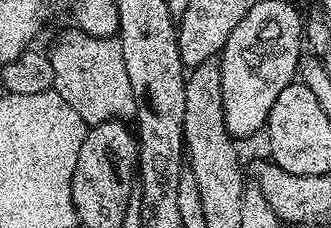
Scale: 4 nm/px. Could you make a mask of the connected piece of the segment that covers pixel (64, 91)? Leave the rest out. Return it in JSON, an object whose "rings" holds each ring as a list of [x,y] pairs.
{"rings":[[[78,27],[70,28],[59,32],[47,47],[53,68],[52,89],[89,127],[105,121],[132,118],[136,109],[135,96],[118,38],[93,37]]]}

